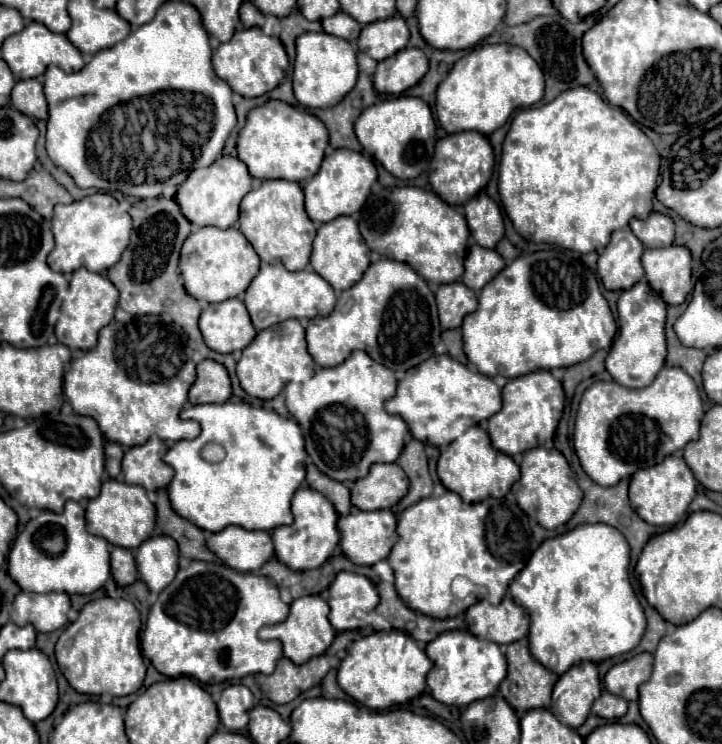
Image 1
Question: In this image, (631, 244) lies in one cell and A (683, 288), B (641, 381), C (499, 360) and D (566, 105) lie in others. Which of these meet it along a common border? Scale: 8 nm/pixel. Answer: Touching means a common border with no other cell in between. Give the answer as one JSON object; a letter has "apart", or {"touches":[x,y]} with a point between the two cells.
{"A":{"touches":[642,264]},"B":{"touches":[632,286]},"C":{"touches":[598,279]},"D":{"touches":[611,235]}}

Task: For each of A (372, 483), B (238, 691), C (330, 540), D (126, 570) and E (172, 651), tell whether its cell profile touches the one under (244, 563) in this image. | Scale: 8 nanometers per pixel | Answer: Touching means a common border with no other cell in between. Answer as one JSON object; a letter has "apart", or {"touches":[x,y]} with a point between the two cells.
{"A":"apart","B":"apart","C":{"touches":[272,543]},"D":"apart","E":{"touches":[235,569]}}

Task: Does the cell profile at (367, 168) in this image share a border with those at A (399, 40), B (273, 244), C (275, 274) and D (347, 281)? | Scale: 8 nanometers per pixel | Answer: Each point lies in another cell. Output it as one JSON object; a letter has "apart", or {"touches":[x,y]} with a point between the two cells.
{"A":"apart","B":{"touches":[304,207]},"C":"apart","D":{"touches":[336,217]}}

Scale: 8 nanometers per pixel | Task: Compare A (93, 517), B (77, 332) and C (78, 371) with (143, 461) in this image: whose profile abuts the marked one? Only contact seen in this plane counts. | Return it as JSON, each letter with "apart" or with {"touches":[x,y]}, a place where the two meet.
{"A":{"touches":[136,485]},"B":"apart","C":{"touches":[149,439]}}

